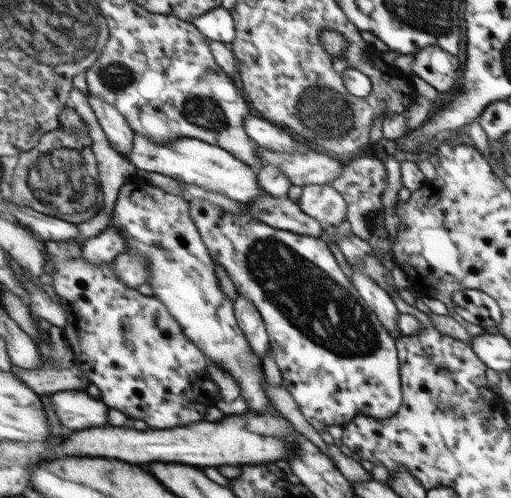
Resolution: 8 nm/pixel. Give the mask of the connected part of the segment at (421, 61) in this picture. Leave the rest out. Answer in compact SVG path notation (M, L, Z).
M431 45L415 53L412 76L419 77L438 92L458 89L460 61L444 48Z

